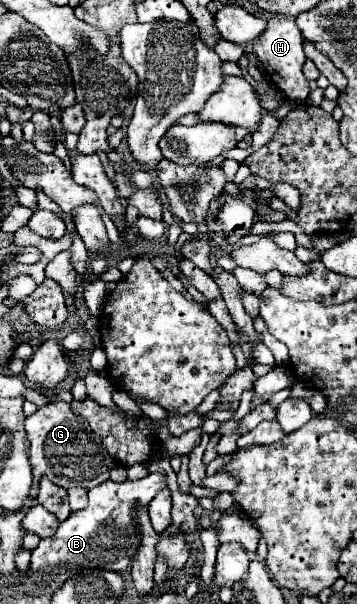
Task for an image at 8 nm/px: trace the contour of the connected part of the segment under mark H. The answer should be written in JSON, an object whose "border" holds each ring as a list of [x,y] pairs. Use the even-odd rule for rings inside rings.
{"border":[[[271,16],[269,22],[267,22],[265,32],[259,36],[257,42],[251,44],[251,50],[261,60],[261,66],[265,68],[265,76],[269,78],[269,82],[277,90],[281,90],[285,98],[289,98],[291,102],[307,100],[311,90],[309,90],[307,78],[301,72],[303,62],[305,62],[305,52],[303,52],[303,38],[301,38],[301,32],[299,32],[299,28],[295,24],[295,18]]]}

